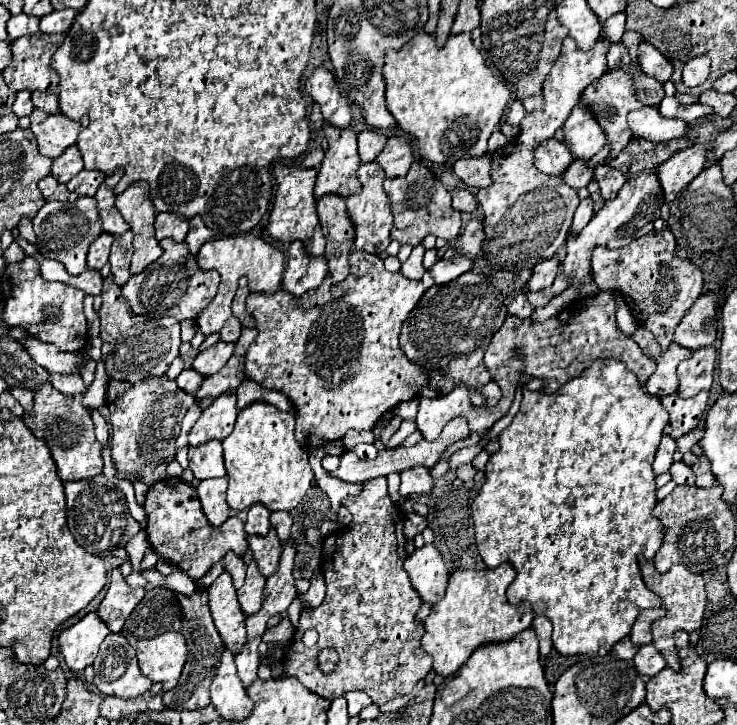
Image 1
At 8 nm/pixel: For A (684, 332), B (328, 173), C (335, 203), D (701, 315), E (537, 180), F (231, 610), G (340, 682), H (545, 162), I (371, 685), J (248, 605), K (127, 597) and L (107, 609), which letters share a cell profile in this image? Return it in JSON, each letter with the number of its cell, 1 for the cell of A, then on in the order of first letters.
{"A":1,"B":2,"C":3,"D":1,"E":4,"F":5,"G":6,"H":7,"I":6,"J":8,"K":9,"L":9}

